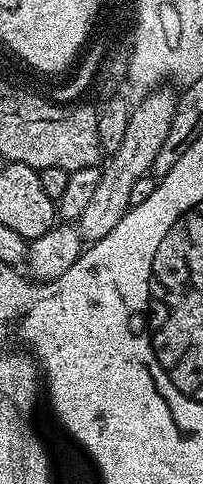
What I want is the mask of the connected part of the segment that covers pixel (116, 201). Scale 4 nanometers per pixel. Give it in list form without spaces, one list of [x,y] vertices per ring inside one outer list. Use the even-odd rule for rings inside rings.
[[[166,92],[156,93],[151,100],[134,112],[130,129],[125,130],[125,137],[119,149],[106,158],[107,166],[106,161],[102,166],[103,178],[101,183],[97,183],[97,195],[93,195],[89,207],[85,207],[85,215],[81,215],[77,222],[78,231],[84,242],[94,243],[105,239],[105,235],[109,235],[109,231],[113,231],[113,227],[121,223],[121,219],[131,208],[129,195],[132,193],[133,183],[152,172],[157,151],[161,151],[161,146],[169,135],[169,127],[173,127],[174,114],[175,106]]]

